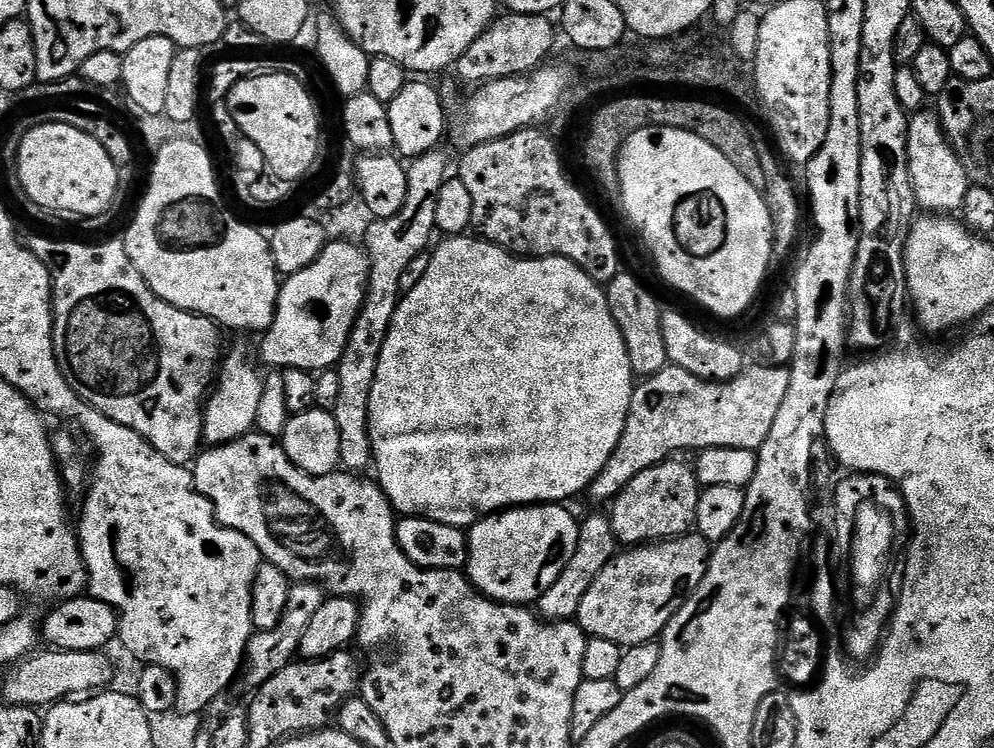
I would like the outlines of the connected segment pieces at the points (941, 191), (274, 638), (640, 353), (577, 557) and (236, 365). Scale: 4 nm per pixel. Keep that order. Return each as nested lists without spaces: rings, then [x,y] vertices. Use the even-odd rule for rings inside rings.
[[[935,111],[911,113],[908,122],[908,166],[910,182],[916,191],[917,205],[925,213],[956,214],[963,209],[970,181]]]
[[[296,582],[288,589],[288,601],[284,607],[282,618],[272,628],[253,631],[246,659],[242,665],[242,680],[252,690],[260,688],[267,680],[274,678],[288,664],[297,659],[302,634],[306,634],[306,626],[310,626],[310,618],[317,612],[326,599],[325,589],[311,582]]]
[[[622,270],[606,285],[608,305],[618,322],[618,330],[626,342],[626,354],[630,354],[630,366],[637,377],[647,378],[669,367],[666,342],[662,338],[660,314],[662,305],[648,293],[648,288],[628,270]]]
[[[607,515],[588,516],[582,520],[578,546],[574,550],[570,562],[566,562],[566,570],[562,570],[562,574],[558,574],[554,586],[550,586],[540,595],[539,615],[548,622],[575,618],[578,614],[578,606],[582,606],[582,598],[586,598],[586,590],[590,590],[594,578],[598,578],[598,574],[612,561],[617,552],[618,541],[612,529],[612,521]]]
[[[236,348],[223,357],[218,368],[214,387],[204,405],[203,443],[208,446],[229,444],[240,436],[246,436],[256,428],[258,402],[262,400],[264,381],[261,373],[256,373],[257,361],[244,348]]]

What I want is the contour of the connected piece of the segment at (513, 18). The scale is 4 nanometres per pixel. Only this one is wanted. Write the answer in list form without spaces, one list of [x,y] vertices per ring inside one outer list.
[[[508,12],[497,15],[492,25],[483,32],[462,54],[462,58],[454,65],[457,72],[468,86],[479,86],[487,80],[500,80],[503,76],[523,76],[533,72],[549,59],[552,47],[556,44],[557,29],[547,15],[518,14]]]

